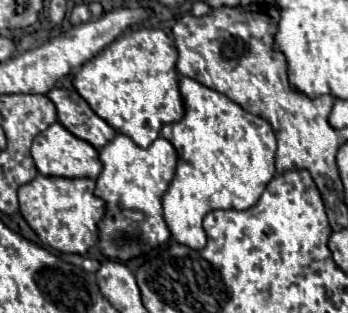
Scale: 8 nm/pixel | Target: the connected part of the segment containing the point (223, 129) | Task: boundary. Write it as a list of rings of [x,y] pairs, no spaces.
[[[181,77],[179,87],[185,99],[185,117],[161,129],[161,137],[165,137],[179,155],[175,177],[163,197],[163,217],[173,241],[189,249],[203,249],[207,243],[203,219],[209,211],[245,211],[259,201],[275,175],[277,143],[265,119],[243,111],[223,93],[191,77]]]

